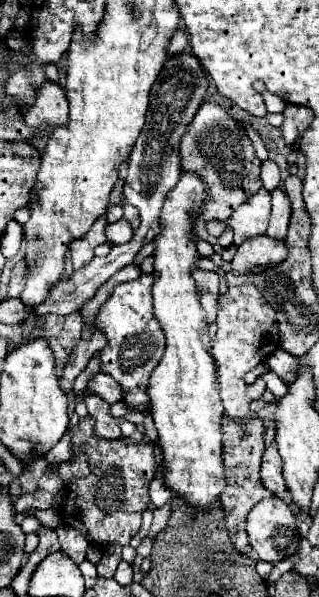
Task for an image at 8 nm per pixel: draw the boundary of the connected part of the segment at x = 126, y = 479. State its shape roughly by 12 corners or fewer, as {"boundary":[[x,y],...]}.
{"boundary":[[79,420],[91,474],[69,482],[65,524],[91,544],[141,528],[153,444],[93,436]]}

